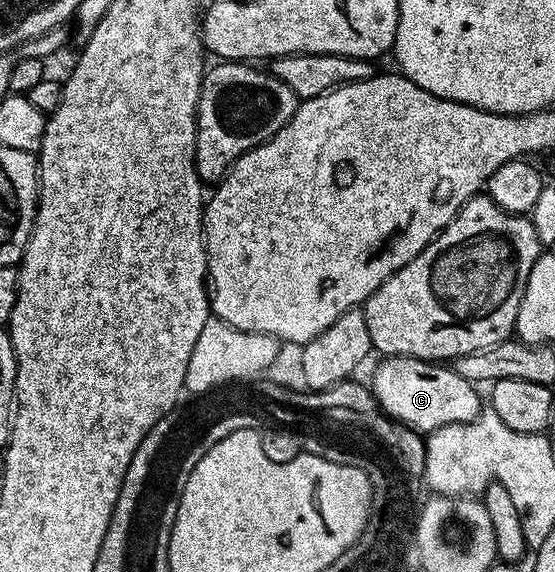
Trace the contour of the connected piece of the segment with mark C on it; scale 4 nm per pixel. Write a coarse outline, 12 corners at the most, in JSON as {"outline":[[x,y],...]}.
{"outline":[[378,360],[382,414],[420,433],[480,418],[476,384],[439,361]]}

